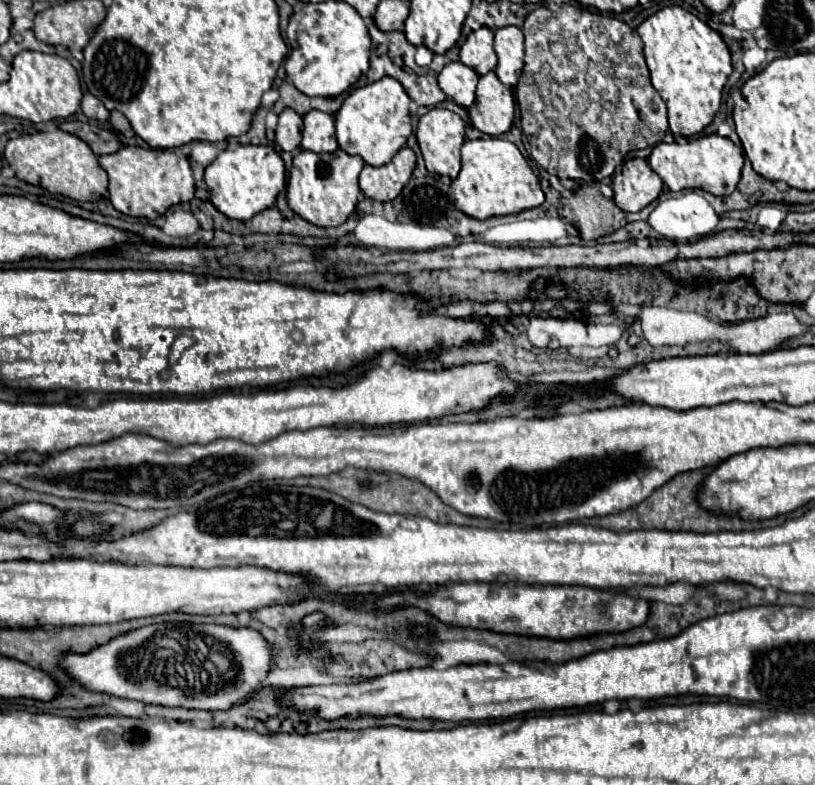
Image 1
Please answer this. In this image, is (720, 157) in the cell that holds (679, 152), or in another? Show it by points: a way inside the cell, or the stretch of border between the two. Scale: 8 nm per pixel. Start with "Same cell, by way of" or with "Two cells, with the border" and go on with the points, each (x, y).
Same cell, by way of (697, 168), (710, 169)

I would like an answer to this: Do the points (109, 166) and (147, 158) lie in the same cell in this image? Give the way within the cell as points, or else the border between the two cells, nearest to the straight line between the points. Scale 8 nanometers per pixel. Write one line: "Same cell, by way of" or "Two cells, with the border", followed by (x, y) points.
Same cell, by way of (133, 171)

